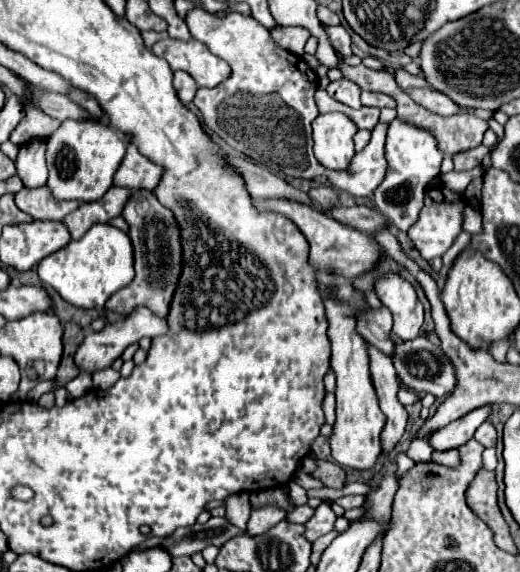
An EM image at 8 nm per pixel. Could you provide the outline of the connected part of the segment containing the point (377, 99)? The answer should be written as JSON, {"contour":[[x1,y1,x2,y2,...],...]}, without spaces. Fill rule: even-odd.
{"contour":[[362,92,362,104,376,108,394,108,396,100,390,94,382,94,382,92]]}

